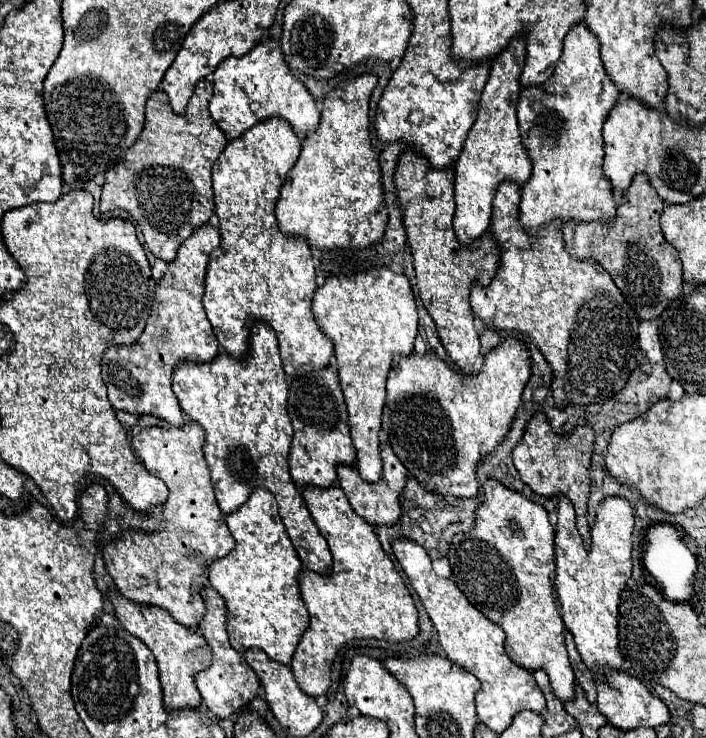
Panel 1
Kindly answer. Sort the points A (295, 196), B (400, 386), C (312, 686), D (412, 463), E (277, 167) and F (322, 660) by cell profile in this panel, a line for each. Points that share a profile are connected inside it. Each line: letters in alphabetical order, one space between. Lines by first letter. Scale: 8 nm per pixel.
A
B D
C F
E

